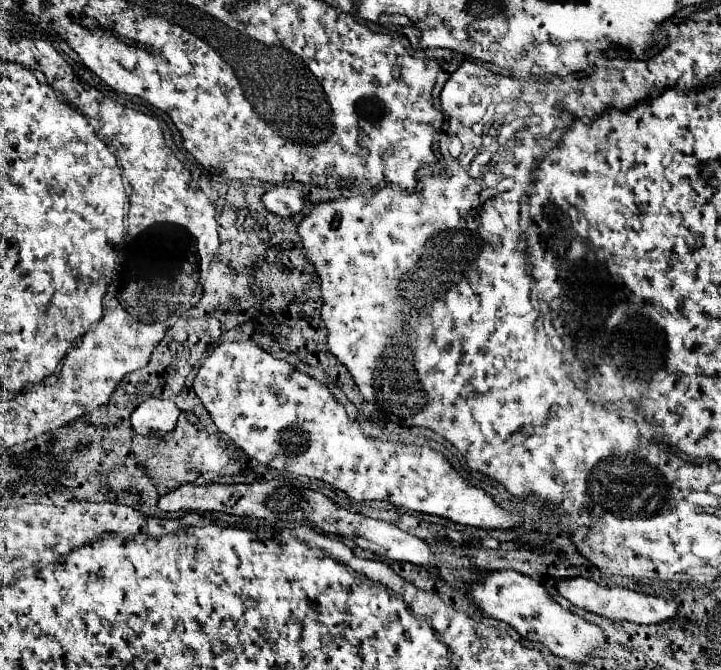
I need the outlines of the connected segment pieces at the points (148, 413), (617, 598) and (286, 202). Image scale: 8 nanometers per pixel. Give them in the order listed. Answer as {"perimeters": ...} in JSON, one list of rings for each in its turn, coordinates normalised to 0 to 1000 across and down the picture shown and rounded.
{"perimeters":[[[[209,593],[193,601],[190,610],[182,616],[182,634],[184,643],[193,649],[226,652],[243,640],[245,622],[248,610],[237,596]]],[[[811,861],[778,864],[778,867],[773,867],[773,882],[778,891],[792,897],[798,906],[806,906],[806,909],[820,912],[834,921],[842,921],[847,927],[872,927],[872,930],[886,930],[886,933],[903,933],[903,930],[925,927],[939,918],[939,900],[931,900],[917,891],[892,888],[892,885],[883,885],[883,882],[875,882],[867,876],[839,876],[839,873],[831,873]]],[[[376,279],[362,294],[370,315],[387,321],[387,324],[404,324],[415,315],[420,315],[423,297],[409,279]]]]}

